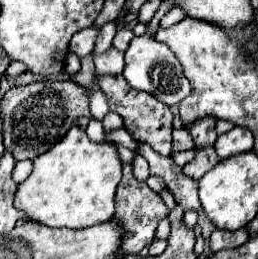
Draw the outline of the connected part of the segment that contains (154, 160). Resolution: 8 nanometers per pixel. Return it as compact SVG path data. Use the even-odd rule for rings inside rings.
M137 142L139 146L139 154L149 162L151 166L151 174L161 176L167 184L167 188L171 190L171 194L175 196L175 200L185 208L185 210L199 210L199 198L197 198L197 180L187 178L183 174L183 168L177 166L171 158L165 158L161 154L157 154L149 144L145 142Z

